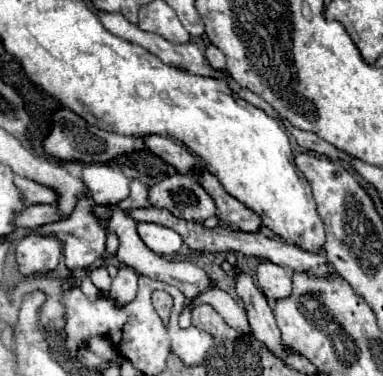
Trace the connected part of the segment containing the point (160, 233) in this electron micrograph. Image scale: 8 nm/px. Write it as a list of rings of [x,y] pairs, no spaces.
[[[138,223],[138,235],[156,255],[174,255],[182,247],[182,237],[174,229],[156,223]]]

